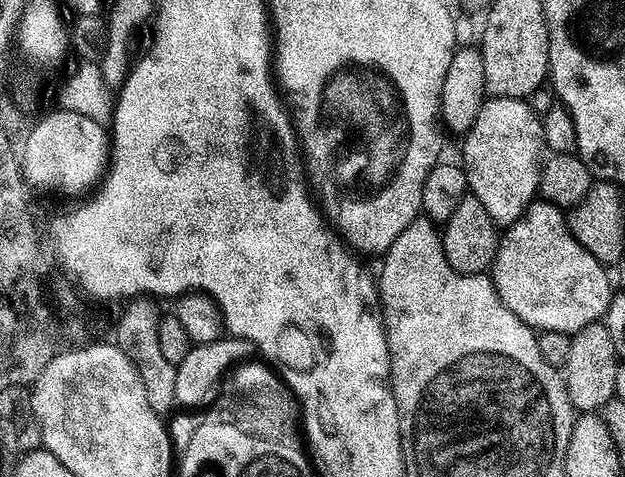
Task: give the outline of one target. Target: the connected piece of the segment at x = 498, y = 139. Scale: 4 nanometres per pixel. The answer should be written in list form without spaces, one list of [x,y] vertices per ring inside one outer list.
[[[490,96],[479,107],[475,123],[464,134],[465,146],[461,149],[460,160],[465,171],[465,184],[472,197],[483,203],[487,215],[491,215],[498,227],[515,224],[538,196],[545,149],[541,123],[542,118],[528,100]]]

